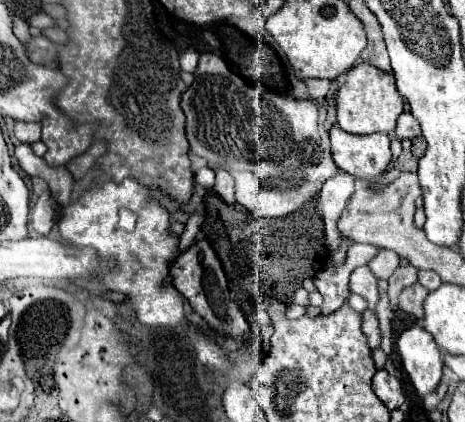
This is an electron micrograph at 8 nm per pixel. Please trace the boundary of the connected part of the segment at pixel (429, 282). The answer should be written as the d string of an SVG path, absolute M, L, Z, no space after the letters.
M419 270L417 276L419 276L419 284L423 284L427 290L435 290L435 288L441 286L439 274L435 274L431 270Z

